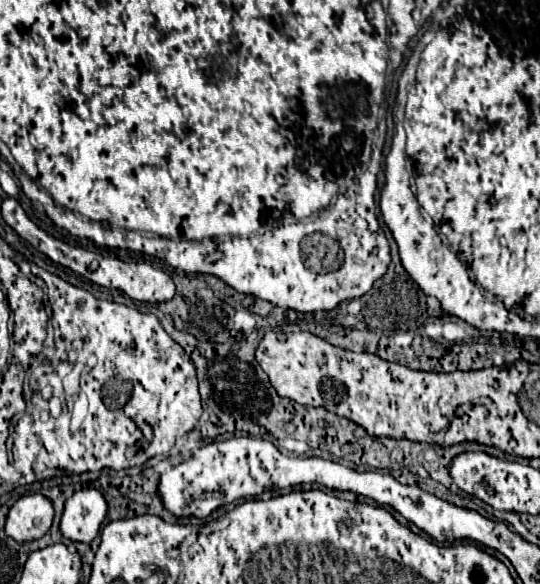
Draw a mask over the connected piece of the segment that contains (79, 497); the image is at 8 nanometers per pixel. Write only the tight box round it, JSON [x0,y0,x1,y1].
[60,488,108,544]

